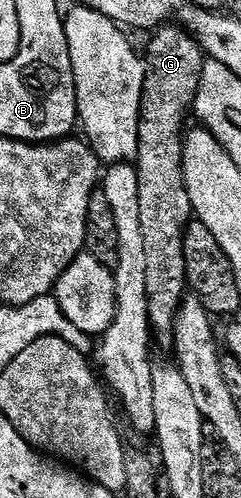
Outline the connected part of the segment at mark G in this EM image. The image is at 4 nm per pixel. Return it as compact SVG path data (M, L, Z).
M181 25L157 27L152 37L154 39L150 47L146 52L144 50L146 79L139 110L136 169L140 180L140 229L144 235L144 284L148 292L148 320L153 341L170 348L174 344L174 321L188 290L184 232L194 213L188 200L188 188L184 184L182 139L187 125L186 110L188 114L194 105L207 57L193 34Z

